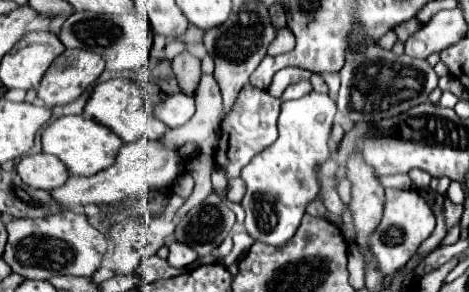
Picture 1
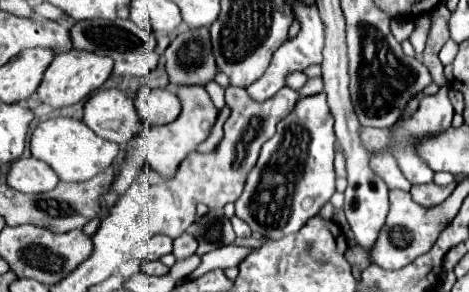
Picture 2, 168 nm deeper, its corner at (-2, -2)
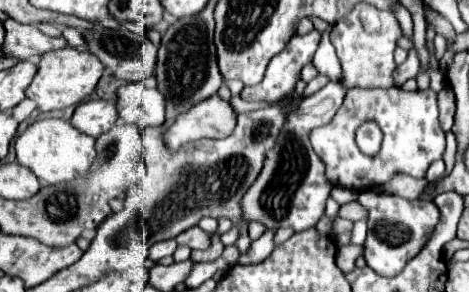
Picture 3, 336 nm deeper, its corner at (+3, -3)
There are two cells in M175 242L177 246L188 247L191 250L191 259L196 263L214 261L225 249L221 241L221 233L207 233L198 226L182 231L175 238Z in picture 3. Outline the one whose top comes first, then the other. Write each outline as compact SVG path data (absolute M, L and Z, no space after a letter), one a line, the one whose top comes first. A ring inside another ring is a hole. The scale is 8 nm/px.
M194 226L186 231L182 231L180 235L175 238L177 246L186 246L190 250L203 250L210 245L210 234L207 231Z
M211 232L210 234L210 245L203 250L191 250L191 259L194 262L209 262L214 261L222 255L225 246L221 241L221 233Z

